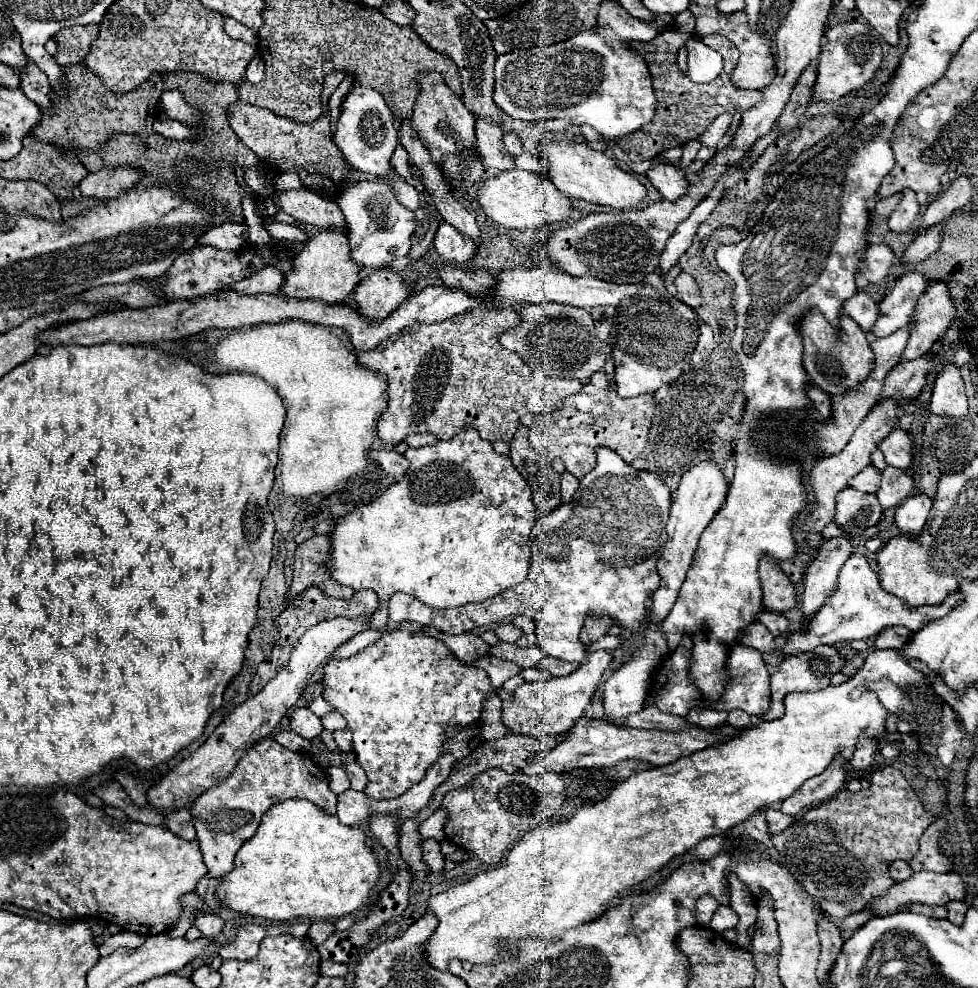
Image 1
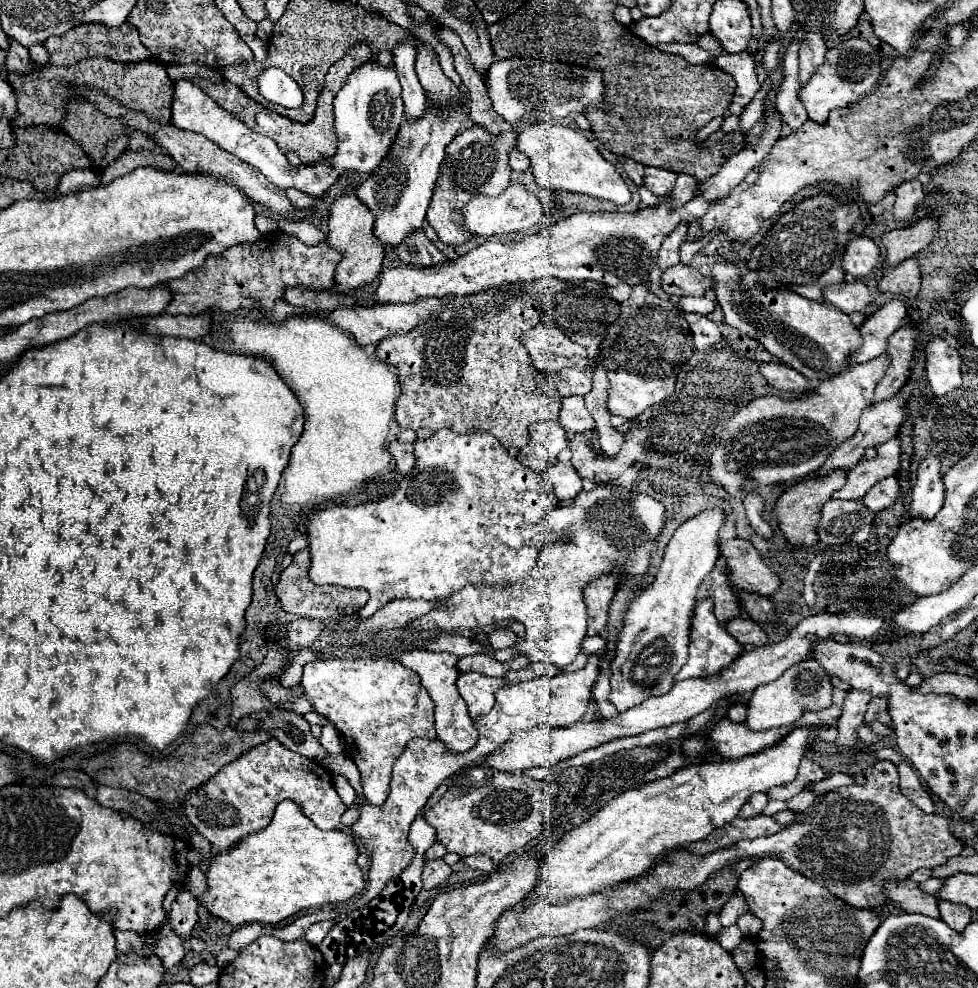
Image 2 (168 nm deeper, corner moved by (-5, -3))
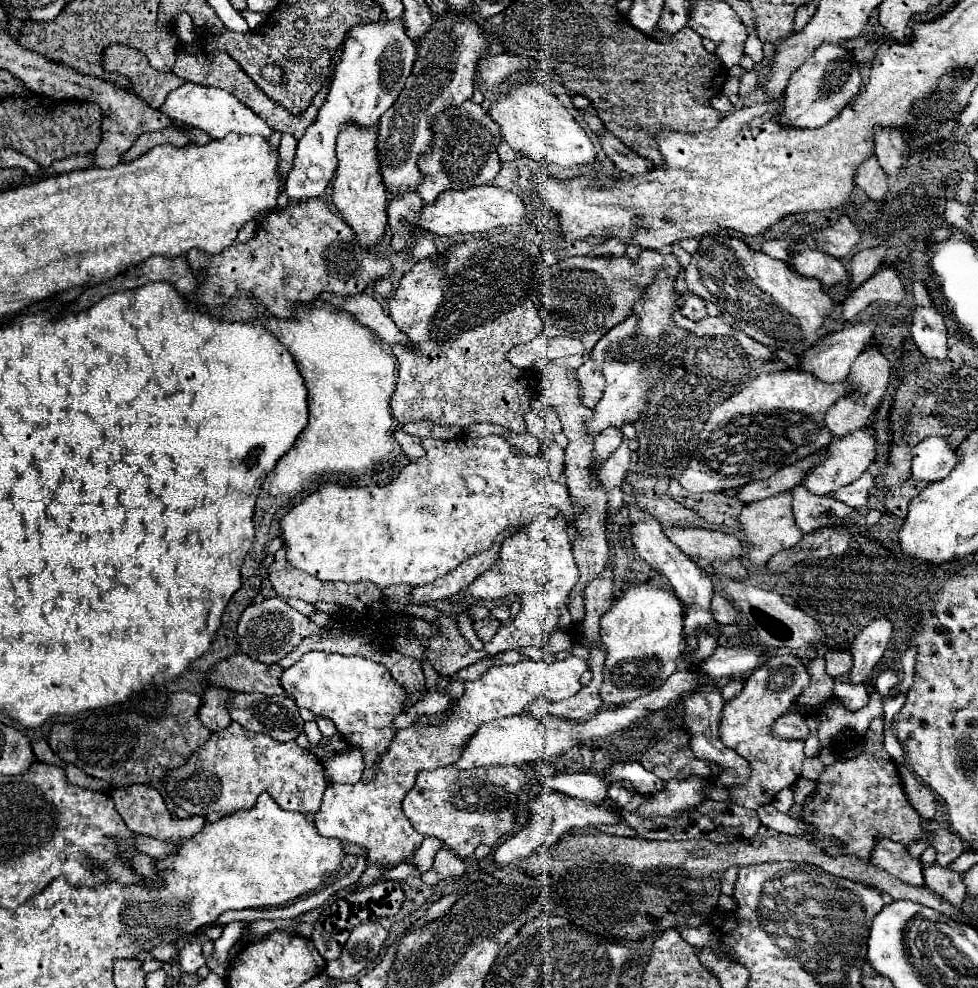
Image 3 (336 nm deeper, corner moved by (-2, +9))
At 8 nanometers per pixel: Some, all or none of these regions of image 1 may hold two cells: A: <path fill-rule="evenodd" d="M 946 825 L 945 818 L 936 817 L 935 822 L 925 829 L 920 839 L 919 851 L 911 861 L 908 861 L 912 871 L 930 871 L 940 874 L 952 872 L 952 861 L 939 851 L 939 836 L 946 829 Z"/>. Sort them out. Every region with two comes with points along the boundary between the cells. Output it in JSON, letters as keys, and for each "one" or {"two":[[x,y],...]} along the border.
{"A":"one"}

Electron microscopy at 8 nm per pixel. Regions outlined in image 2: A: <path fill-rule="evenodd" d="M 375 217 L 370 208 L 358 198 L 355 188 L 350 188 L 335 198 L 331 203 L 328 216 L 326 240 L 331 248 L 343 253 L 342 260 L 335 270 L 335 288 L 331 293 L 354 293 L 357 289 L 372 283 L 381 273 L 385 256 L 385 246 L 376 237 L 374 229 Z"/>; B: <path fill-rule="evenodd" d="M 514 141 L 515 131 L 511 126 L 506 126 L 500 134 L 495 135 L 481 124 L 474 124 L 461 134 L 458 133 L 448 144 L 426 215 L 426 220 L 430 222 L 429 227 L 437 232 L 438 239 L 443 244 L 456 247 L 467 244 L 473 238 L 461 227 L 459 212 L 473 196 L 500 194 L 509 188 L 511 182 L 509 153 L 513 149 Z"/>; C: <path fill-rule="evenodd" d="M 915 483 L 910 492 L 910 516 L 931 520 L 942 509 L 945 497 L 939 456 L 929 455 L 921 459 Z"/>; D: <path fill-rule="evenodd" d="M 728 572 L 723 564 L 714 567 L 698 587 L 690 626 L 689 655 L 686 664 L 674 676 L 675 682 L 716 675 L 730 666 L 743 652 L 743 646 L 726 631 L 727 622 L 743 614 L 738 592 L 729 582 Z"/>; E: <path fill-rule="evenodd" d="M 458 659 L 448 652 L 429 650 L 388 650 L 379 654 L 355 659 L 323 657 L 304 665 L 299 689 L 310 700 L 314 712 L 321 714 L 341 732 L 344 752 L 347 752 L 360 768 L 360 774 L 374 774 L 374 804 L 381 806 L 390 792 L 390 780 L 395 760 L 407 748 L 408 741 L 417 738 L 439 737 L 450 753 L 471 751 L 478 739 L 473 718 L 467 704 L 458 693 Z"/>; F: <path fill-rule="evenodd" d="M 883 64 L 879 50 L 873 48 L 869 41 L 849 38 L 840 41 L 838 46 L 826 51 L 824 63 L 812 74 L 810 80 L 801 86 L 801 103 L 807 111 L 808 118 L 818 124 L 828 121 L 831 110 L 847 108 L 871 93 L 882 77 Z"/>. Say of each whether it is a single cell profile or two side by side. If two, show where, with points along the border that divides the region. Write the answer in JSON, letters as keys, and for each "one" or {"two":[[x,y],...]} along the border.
{"A":"one","B":"one","C":"one","D":{"two":[[696,601],[707,596],[712,601],[715,618],[725,627]]},"E":{"two":[[379,655],[394,658],[419,677],[421,685],[434,704],[434,733],[437,736]]},"F":"one"}

